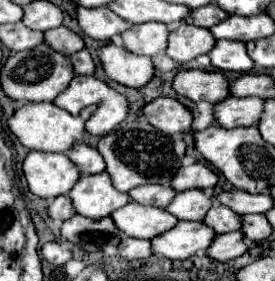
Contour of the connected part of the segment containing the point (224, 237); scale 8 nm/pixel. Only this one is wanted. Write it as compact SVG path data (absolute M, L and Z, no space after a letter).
M240 230L214 236L212 244L210 244L208 250L206 250L206 254L208 254L212 260L216 260L216 262L234 260L234 258L242 256L244 252L246 252L246 242L244 242L244 234L242 234Z

